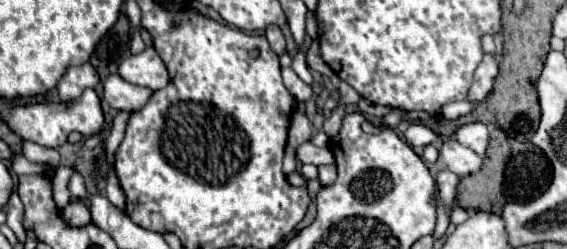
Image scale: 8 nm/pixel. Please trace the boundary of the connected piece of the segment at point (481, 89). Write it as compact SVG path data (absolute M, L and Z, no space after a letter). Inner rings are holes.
M489 53L483 55L483 61L475 71L475 81L469 89L469 97L467 97L469 101L483 101L489 95L497 77L497 67L499 67L497 55L489 55Z

